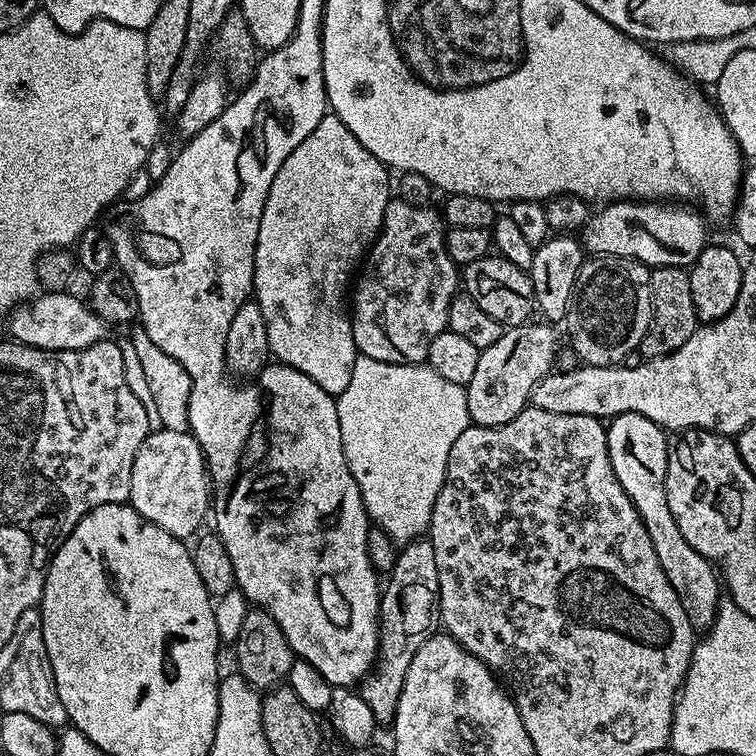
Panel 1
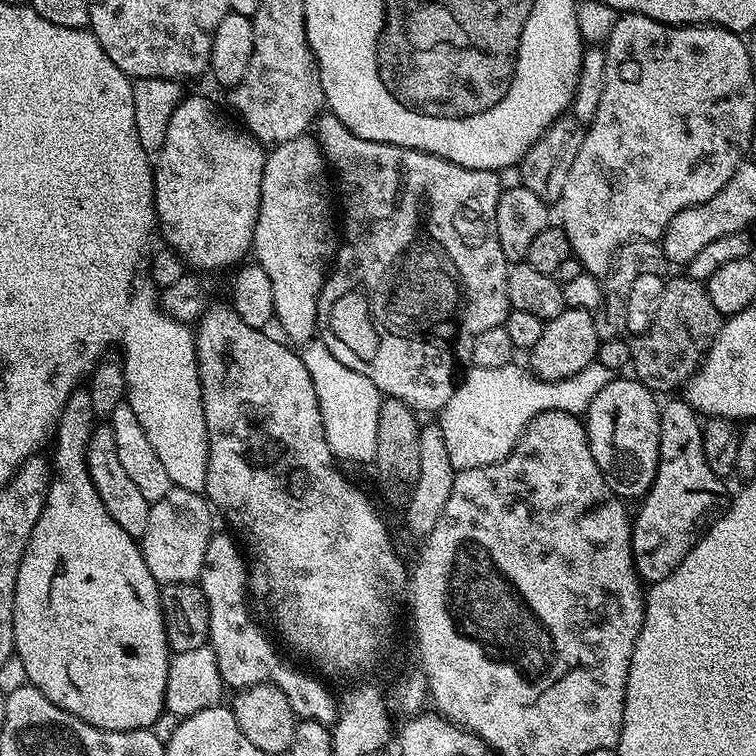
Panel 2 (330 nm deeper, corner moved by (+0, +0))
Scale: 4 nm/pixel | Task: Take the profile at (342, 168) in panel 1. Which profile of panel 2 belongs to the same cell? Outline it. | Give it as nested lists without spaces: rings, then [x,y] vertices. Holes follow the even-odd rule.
[[[315,135],[290,138],[290,142],[275,145],[264,157],[260,209],[252,239],[254,260],[270,277],[275,323],[280,323],[293,345],[300,344],[296,346],[307,345],[317,335],[318,298],[338,247],[328,180],[330,184],[328,162]]]

